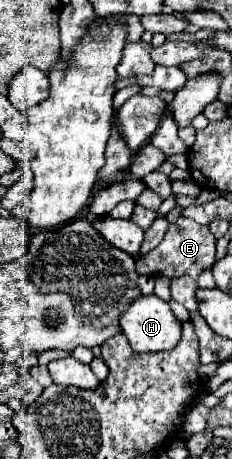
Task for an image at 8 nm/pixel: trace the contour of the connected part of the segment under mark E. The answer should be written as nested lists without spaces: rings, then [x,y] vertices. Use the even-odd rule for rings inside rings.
[[[178,218],[166,232],[164,240],[150,252],[140,254],[136,258],[136,270],[138,274],[144,276],[164,276],[164,278],[180,278],[180,276],[190,276],[194,280],[198,280],[198,276],[212,268],[212,264],[216,262],[216,238],[212,236],[208,226],[202,226],[198,222],[194,222],[192,218]]]

